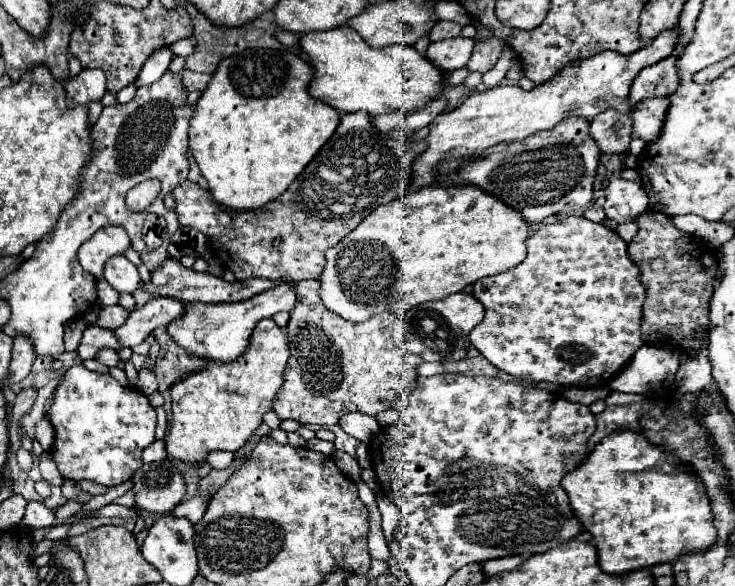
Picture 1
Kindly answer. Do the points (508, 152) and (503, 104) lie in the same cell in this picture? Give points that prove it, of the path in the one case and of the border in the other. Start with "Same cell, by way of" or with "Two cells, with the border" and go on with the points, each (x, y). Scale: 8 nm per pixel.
Two cells, with the border (454, 158), (474, 156), (476, 152), (484, 152), (485, 149), (502, 144), (502, 142), (525, 140), (535, 133), (545, 132), (560, 124)

